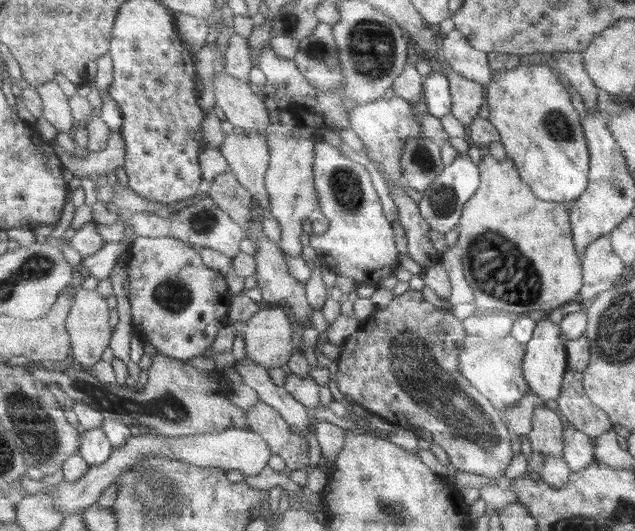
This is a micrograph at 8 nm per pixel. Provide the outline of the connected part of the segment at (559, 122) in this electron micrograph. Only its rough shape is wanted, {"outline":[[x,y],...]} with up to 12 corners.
{"outline":[[554,70],[484,86],[506,158],[540,201],[587,187],[581,119]]}

